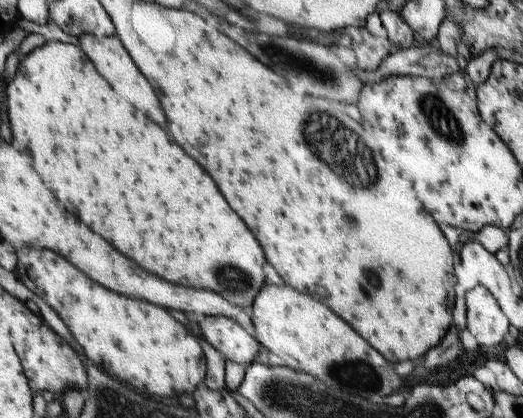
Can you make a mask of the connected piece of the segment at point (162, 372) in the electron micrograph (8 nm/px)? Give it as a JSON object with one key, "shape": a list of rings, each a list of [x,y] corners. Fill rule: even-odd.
{"shape":[[[25,247],[18,256],[17,278],[59,313],[97,365],[151,395],[193,397],[208,370],[205,351],[173,311],[113,293],[55,251]]]}

